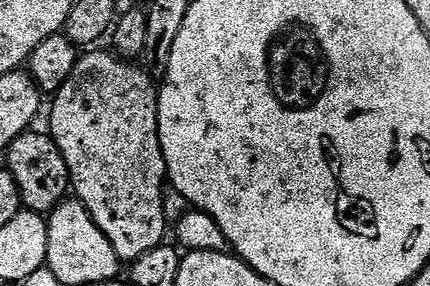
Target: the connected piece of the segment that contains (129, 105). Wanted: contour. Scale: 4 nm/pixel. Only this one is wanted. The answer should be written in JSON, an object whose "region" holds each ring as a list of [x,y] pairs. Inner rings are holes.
{"region":[[[103,49],[80,54],[73,73],[69,73],[69,81],[54,92],[49,134],[57,149],[61,149],[61,157],[65,157],[74,198],[91,214],[101,233],[109,237],[119,260],[130,261],[158,247],[164,242],[163,234],[169,231],[163,212],[163,188],[168,177],[159,140],[157,87],[151,84],[152,76],[142,66],[121,59],[110,50],[99,50]]]}

